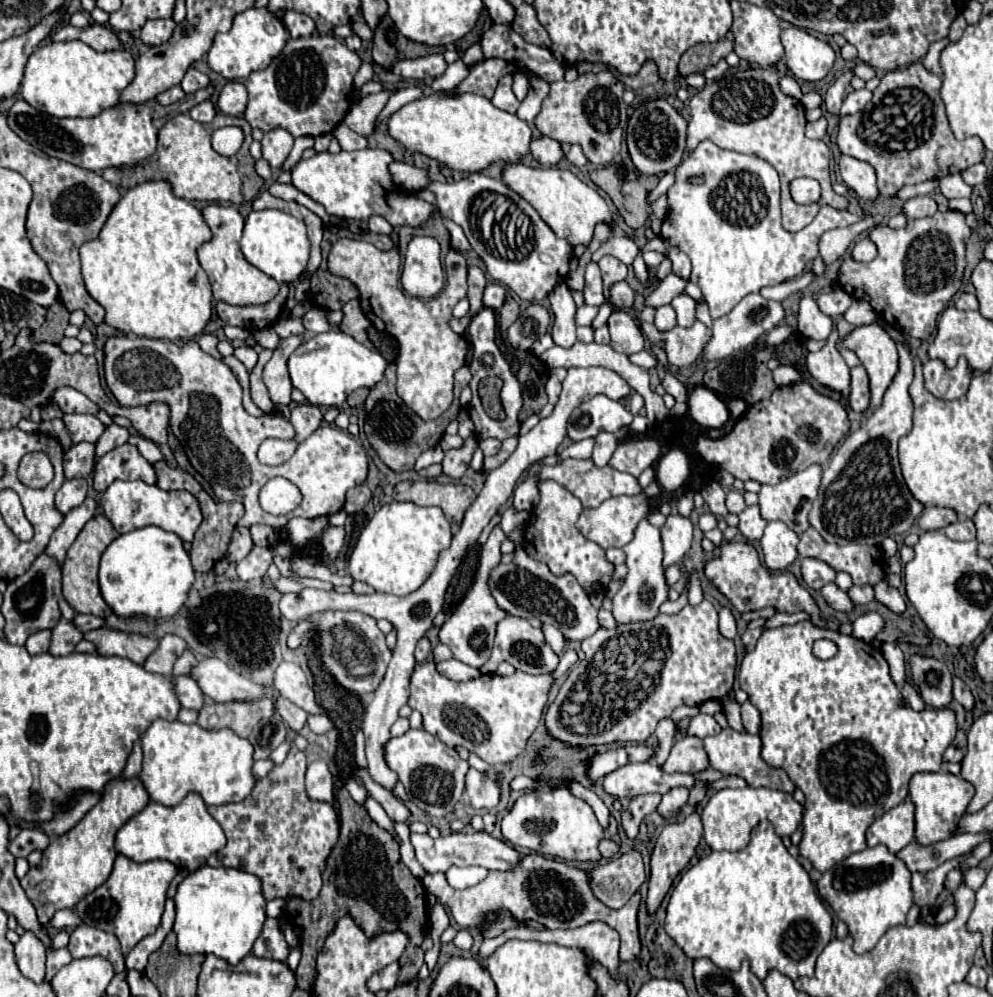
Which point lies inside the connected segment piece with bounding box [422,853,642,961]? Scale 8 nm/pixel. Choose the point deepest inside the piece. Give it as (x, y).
(551, 893)

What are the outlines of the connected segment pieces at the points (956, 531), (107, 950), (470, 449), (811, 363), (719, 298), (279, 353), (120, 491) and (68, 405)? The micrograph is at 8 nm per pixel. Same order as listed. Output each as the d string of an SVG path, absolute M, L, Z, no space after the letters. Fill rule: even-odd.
M960 519L948 527L942 529L950 539L954 541L968 541L968 539L974 539L976 537L976 527L970 519Z
M88 925L76 927L76 929L70 933L68 951L70 951L72 957L76 957L76 959L100 955L100 957L112 961L112 965L116 967L116 973L120 973L120 971L126 969L118 939L116 939L112 933L100 931L100 929L96 929L96 927L88 927Z
M468 437L468 439L464 439L464 445L460 449L446 451L446 457L442 461L444 473L448 477L452 477L452 479L460 479L468 471L476 447L478 447L478 439L476 437Z
M834 331L829 336L828 343L820 351L808 353L806 367L808 367L810 375L820 385L838 391L842 397L848 397L848 393L850 393L850 367L846 365L846 361L842 359L842 355L834 347L838 333Z
M712 141L700 143L678 167L676 171L676 183L668 191L668 203L670 211L666 219L662 221L660 237L670 239L672 247L678 247L684 251L692 261L692 283L696 283L704 299L710 307L712 319L718 319L722 315L728 315L736 303L746 297L748 293L758 293L766 285L778 285L784 283L796 275L800 275L810 261L818 255L818 241L822 233L838 227L848 227L858 221L858 215L852 215L848 211L836 211L834 207L820 207L820 215L814 217L810 227L802 229L800 233L790 233L782 227L780 207L780 179L776 169L766 163L760 157L754 155L742 155L736 151L720 149ZM700 175L702 183L694 185L688 181L688 177Z
M296 335L296 339L288 337L286 341L282 341L276 349L272 359L266 363L264 367L264 375L262 381L270 391L270 399L274 405L290 405L290 393L292 393L292 383L290 383L290 375L288 375L288 367L286 361L290 357L290 353L302 343L302 339L306 339L304 335Z
M114 481L104 491L100 505L118 533L130 533L134 529L156 525L164 531L176 533L182 541L192 541L194 531L202 519L196 497L188 491L162 491L156 485L148 485L144 481Z
M72 387L58 389L54 393L54 403L62 409L62 413L90 413L90 415L96 415L104 425L112 423L112 419L98 405L94 405L84 393Z

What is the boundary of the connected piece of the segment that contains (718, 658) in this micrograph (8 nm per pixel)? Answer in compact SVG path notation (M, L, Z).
M706 599L698 605L686 605L676 615L656 615L650 621L618 625L614 629L600 627L592 637L582 641L582 651L586 653L584 661L572 667L554 703L546 711L546 731L552 739L558 739L570 747L630 741L644 743L654 733L658 721L670 717L676 707L698 707L708 699L720 701L728 725L736 731L744 731L740 721L740 703L736 699L728 699L736 675L736 647L734 641L720 635L718 611Z

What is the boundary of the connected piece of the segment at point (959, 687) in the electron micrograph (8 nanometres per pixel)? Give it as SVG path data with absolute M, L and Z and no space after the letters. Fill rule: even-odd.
M954 677L954 699L956 699L966 711L972 711L974 705L976 705L970 687L968 687L962 679L958 679L958 677Z

